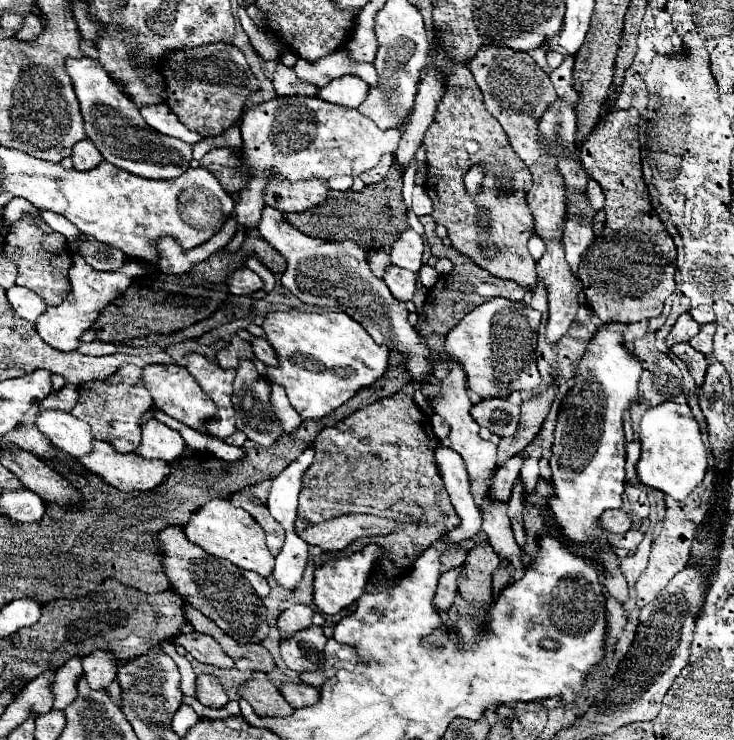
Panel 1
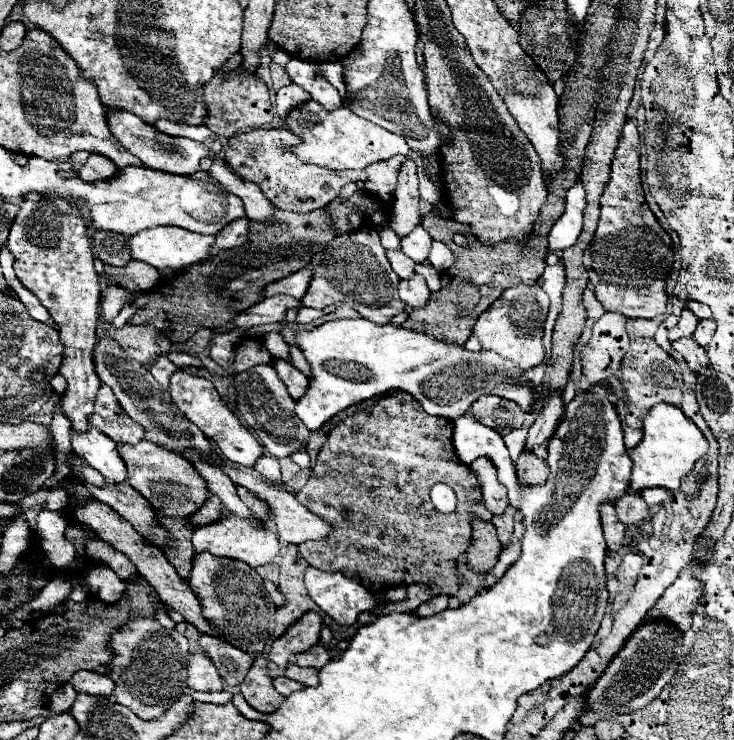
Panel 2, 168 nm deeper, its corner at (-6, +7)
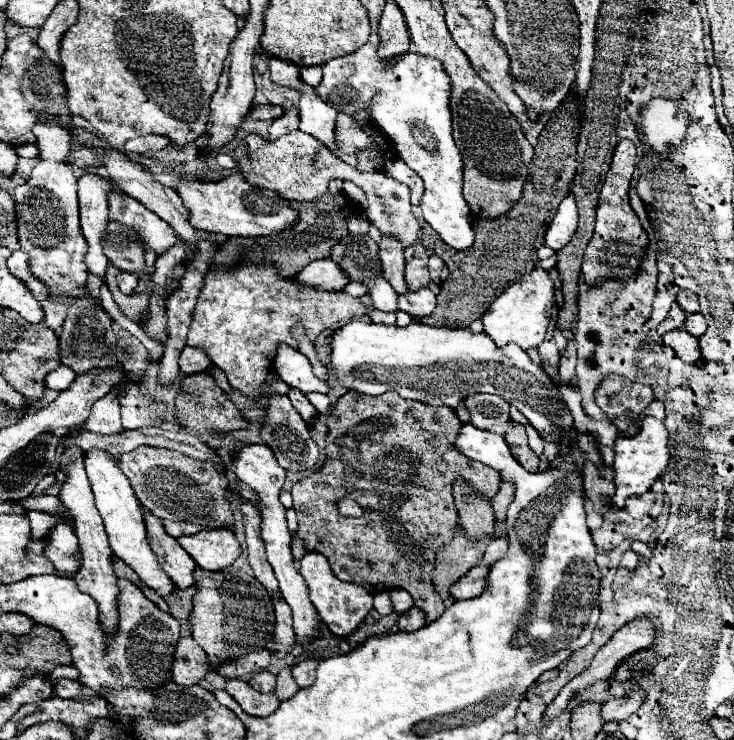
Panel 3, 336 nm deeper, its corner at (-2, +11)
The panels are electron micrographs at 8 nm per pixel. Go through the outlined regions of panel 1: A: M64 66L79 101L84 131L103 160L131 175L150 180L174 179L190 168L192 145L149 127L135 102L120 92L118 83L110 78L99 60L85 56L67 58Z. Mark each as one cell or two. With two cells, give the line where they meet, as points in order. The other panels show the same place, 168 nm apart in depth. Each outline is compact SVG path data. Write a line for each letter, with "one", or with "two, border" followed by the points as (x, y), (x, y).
A: one

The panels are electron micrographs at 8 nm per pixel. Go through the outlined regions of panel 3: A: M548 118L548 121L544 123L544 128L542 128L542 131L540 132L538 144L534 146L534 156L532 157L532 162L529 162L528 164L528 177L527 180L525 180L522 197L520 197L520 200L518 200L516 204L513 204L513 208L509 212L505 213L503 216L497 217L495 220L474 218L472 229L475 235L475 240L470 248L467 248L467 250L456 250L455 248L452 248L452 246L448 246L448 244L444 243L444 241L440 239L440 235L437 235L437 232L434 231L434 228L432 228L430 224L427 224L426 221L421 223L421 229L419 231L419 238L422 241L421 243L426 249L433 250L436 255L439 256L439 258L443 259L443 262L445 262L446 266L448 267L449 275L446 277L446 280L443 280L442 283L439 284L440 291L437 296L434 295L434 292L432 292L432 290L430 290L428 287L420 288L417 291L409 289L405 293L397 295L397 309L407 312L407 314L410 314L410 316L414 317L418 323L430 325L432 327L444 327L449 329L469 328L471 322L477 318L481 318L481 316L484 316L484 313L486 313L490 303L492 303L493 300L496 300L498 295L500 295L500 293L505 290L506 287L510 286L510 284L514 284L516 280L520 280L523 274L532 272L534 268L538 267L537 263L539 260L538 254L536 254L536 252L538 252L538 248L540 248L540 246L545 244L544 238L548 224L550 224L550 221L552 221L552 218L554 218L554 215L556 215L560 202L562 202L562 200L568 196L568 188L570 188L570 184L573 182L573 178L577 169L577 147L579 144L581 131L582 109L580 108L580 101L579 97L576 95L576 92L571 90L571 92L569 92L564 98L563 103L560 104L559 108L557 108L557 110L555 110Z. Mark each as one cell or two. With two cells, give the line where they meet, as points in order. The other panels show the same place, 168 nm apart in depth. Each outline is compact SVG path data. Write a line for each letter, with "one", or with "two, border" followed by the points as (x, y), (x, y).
A: two, border (437, 296), (436, 305), (432, 313), (415, 318)

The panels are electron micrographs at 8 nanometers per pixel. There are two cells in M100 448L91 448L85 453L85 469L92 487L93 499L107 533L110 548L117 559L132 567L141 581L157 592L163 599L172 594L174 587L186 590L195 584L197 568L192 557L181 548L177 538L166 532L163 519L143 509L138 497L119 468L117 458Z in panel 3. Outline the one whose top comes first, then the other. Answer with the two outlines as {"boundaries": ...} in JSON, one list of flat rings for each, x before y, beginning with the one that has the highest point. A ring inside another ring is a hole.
{"boundaries":[[[91,448,85,453,85,469,89,484,92,487,93,499,107,533,110,548,117,559,132,567,141,581,157,592,163,599,172,594,173,580,160,567,146,537,146,525,138,497,128,481,127,476,119,468,117,458,100,448]],[[143,509,147,542,160,567,173,580,179,590,186,590,195,584,194,573,197,568,192,557,181,548,177,538,166,532,163,519]]]}

